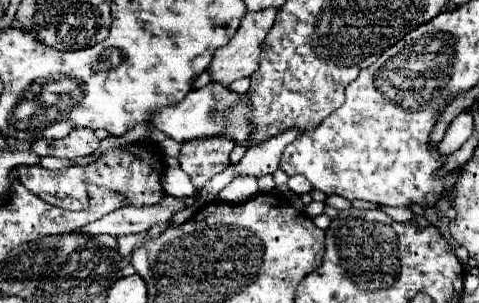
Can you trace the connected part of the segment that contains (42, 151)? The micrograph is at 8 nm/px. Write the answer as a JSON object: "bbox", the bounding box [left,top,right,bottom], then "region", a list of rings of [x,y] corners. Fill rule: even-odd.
{"bbox":[33,128,99,160],"region":[[[75,128],[63,140],[37,140],[33,142],[33,152],[39,156],[53,156],[53,158],[67,158],[75,160],[81,156],[89,156],[99,148],[99,138],[93,130]]]}

